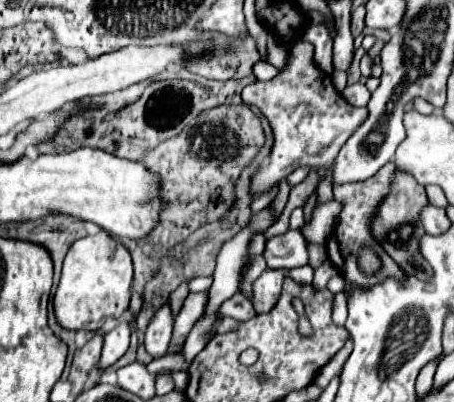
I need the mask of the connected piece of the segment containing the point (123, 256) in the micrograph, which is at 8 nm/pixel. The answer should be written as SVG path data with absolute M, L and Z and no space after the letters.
M107 231L77 239L63 261L61 281L53 299L57 321L73 331L97 331L107 319L119 319L131 299L133 263L129 249Z

